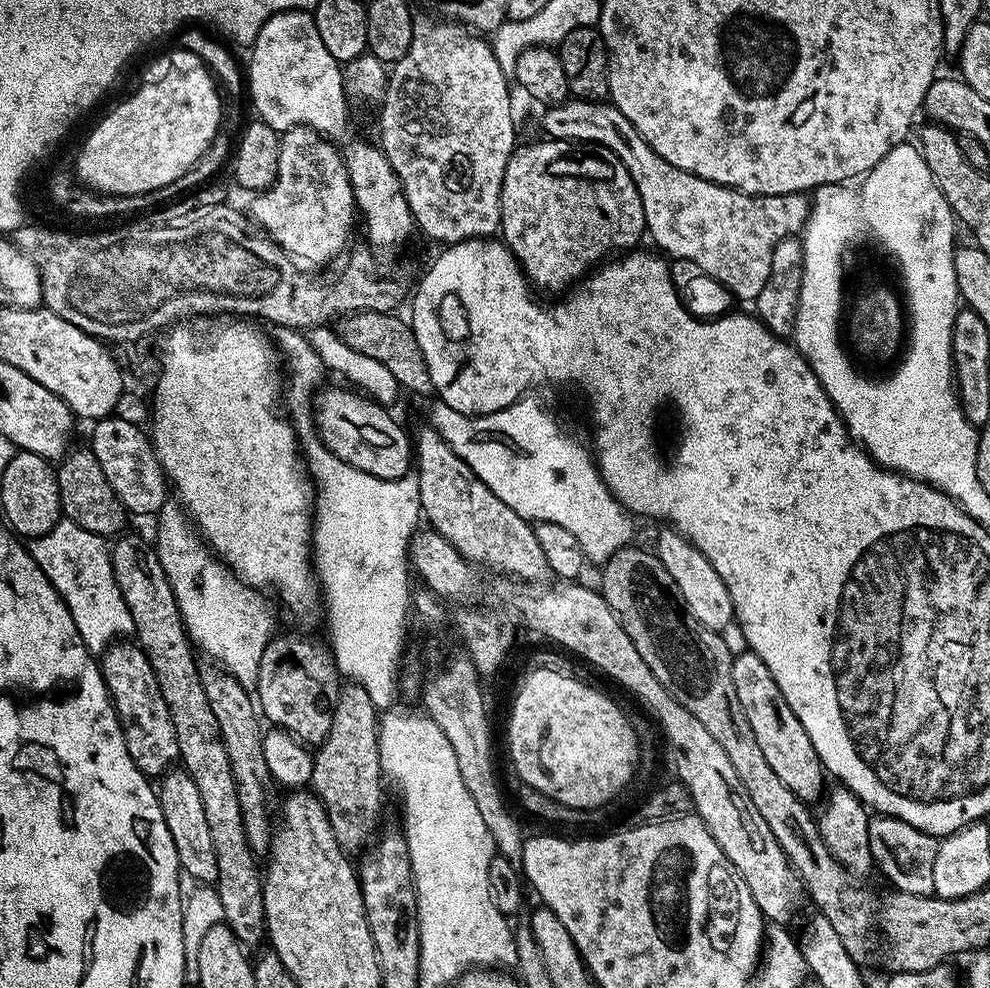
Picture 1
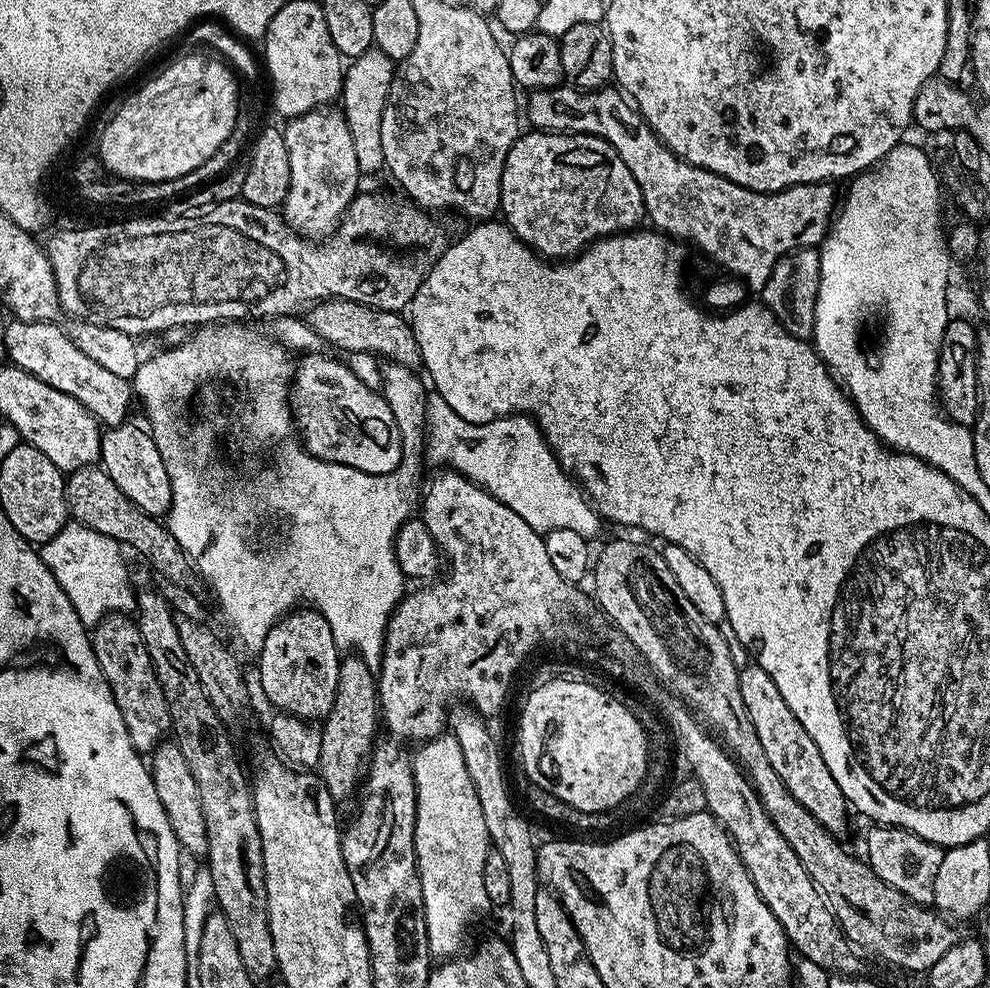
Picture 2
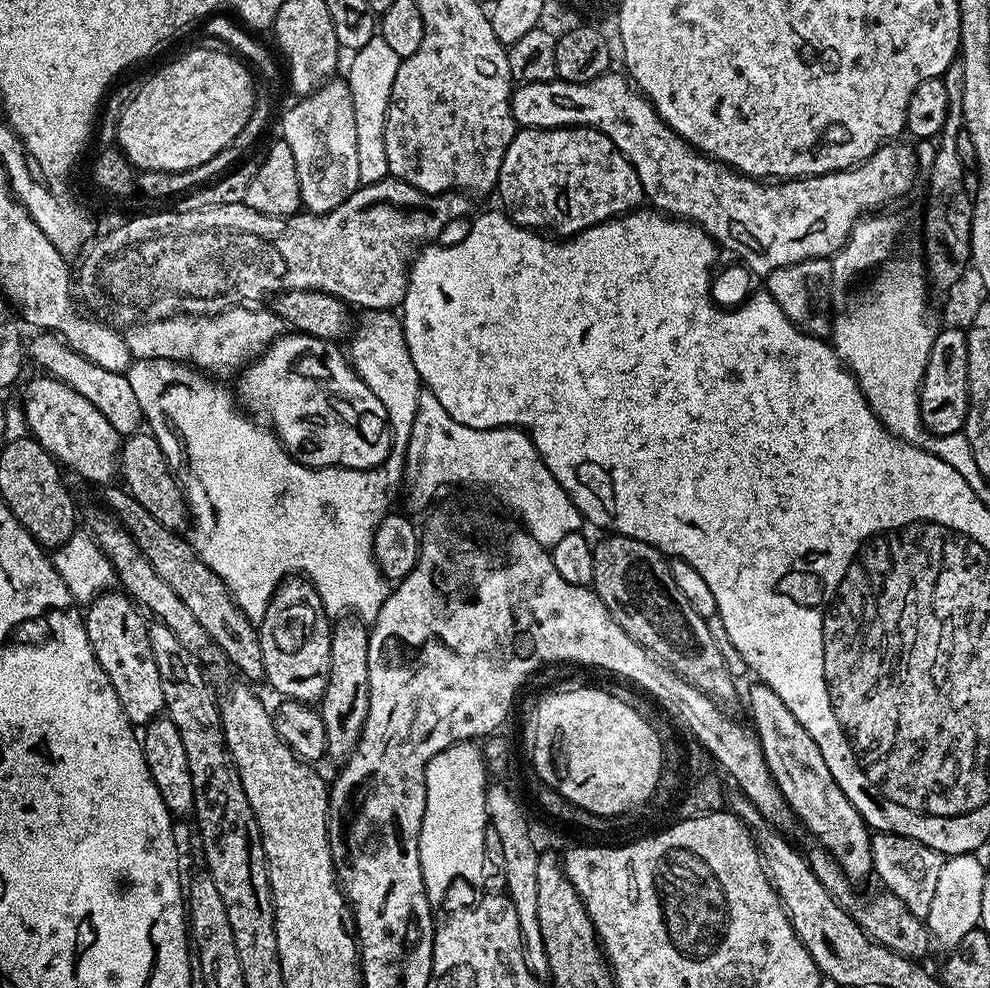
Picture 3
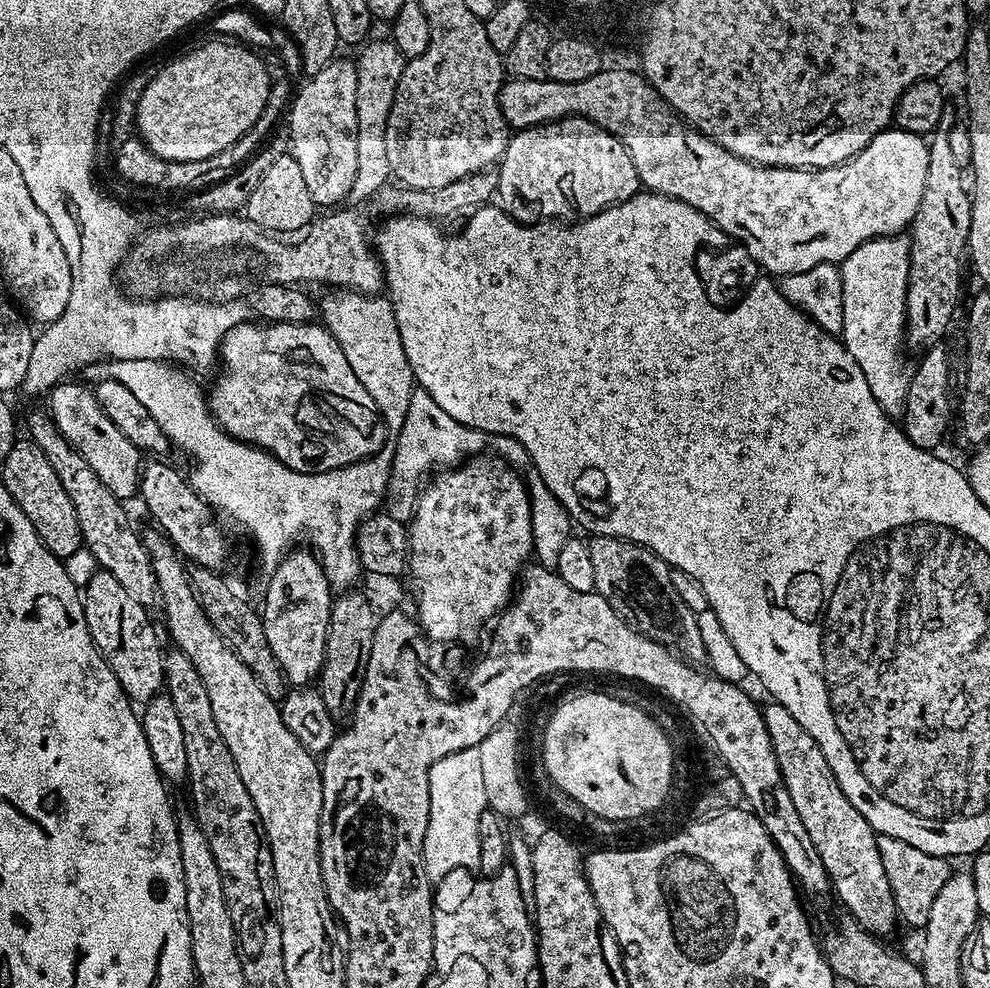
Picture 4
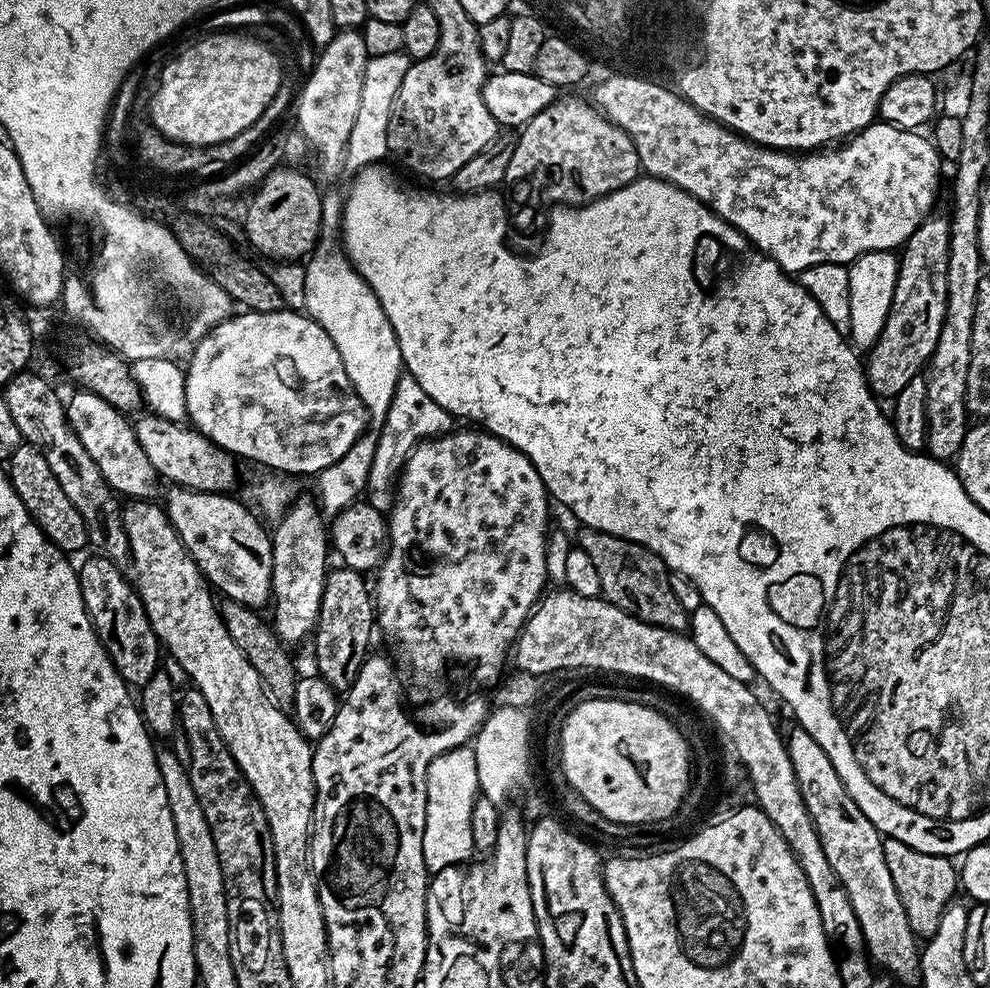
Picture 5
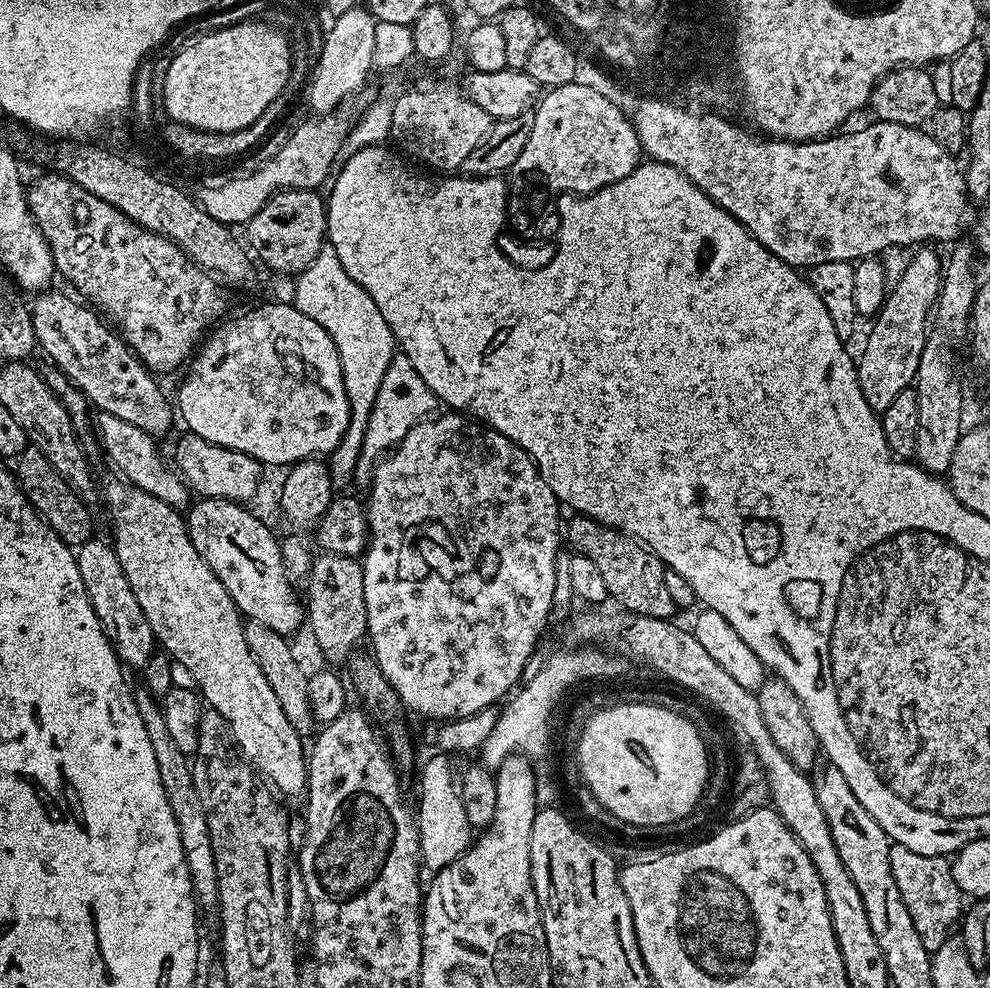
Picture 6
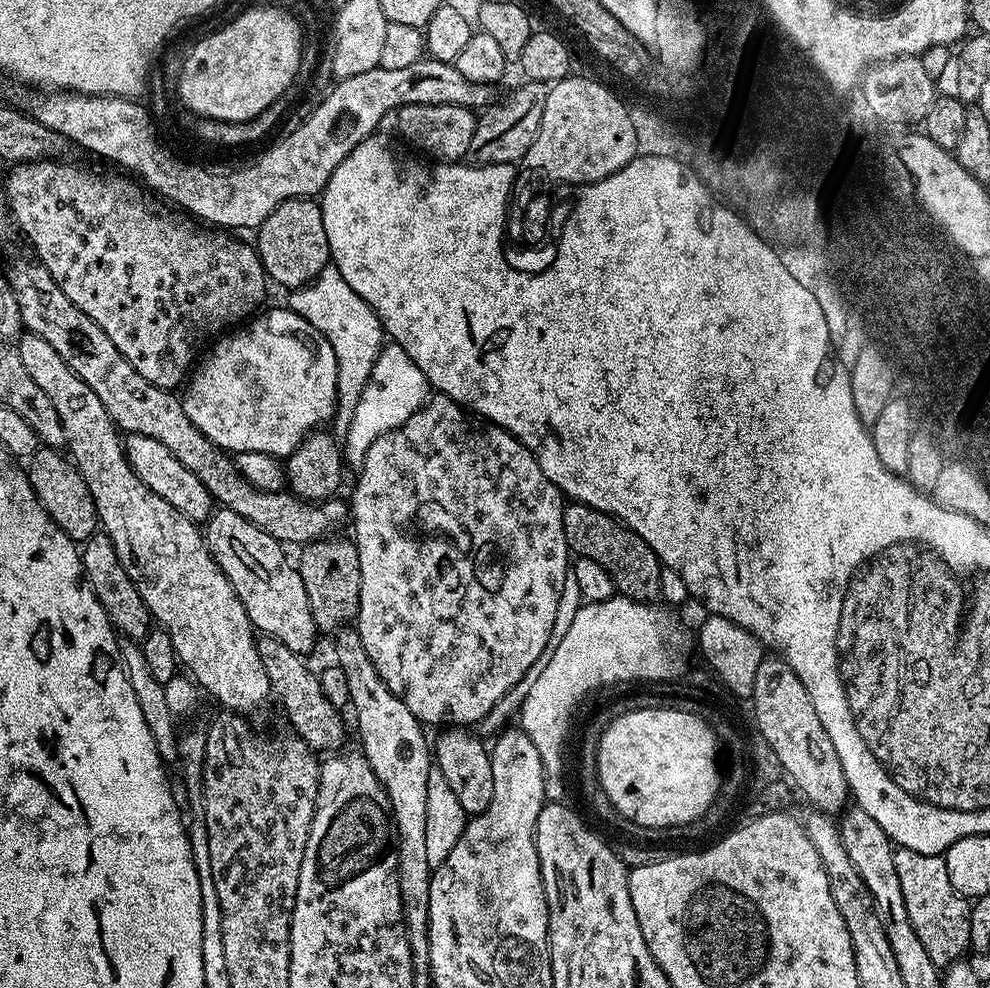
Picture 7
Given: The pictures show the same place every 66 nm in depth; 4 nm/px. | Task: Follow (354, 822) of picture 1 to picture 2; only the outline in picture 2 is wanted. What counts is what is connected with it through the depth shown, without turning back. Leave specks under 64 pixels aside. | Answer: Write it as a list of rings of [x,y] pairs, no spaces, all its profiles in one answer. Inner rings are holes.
[[[348,654],[341,659],[334,706],[319,729],[321,758],[318,775],[326,790],[330,790],[332,799],[337,802],[343,802],[358,788],[366,772],[366,761],[372,755],[374,741],[377,739],[376,728],[378,732],[376,681],[373,669],[369,668],[361,656]]]

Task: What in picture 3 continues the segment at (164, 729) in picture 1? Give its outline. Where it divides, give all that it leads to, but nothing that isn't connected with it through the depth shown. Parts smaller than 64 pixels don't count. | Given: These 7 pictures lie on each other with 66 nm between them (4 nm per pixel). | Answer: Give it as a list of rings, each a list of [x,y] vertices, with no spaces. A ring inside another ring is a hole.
[[[107,590],[96,596],[87,605],[84,625],[90,638],[90,646],[102,666],[102,670],[110,678],[110,686],[114,686],[114,694],[118,694],[118,702],[133,726],[145,726],[164,712],[164,695],[162,694],[162,678],[158,674],[158,662],[154,662],[154,653],[150,650],[149,621],[144,620],[145,613],[134,603],[131,596],[120,590]]]

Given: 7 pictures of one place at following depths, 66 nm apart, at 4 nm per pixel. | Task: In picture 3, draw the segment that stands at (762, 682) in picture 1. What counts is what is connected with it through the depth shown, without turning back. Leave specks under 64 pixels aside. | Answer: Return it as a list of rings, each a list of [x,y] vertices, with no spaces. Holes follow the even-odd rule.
[[[759,682],[753,685],[748,692],[750,724],[760,740],[773,782],[791,806],[793,815],[802,820],[807,830],[818,838],[817,843],[838,861],[849,880],[859,882],[870,876],[873,873],[871,831],[850,798],[842,794],[842,786],[834,782],[834,774],[830,774],[822,750],[818,750],[814,738],[806,734],[802,722],[790,714],[786,702],[782,702],[770,686]]]

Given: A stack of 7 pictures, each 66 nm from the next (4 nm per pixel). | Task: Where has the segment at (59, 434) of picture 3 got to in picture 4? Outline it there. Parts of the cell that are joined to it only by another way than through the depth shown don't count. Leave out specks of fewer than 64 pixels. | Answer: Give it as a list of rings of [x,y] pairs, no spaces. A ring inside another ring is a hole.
[[[61,382],[51,390],[47,397],[47,399],[49,398],[48,405],[46,405],[47,411],[56,424],[56,428],[66,438],[66,442],[70,442],[70,446],[74,446],[74,450],[78,450],[78,454],[82,454],[82,458],[86,458],[86,462],[90,462],[94,474],[98,474],[98,478],[102,478],[102,482],[108,487],[110,494],[114,494],[119,500],[131,501],[131,496],[135,497],[140,490],[142,471],[140,449],[134,446],[134,442],[130,442],[130,438],[126,438],[126,434],[122,434],[122,430],[118,430],[118,426],[114,426],[114,422],[110,422],[110,418],[102,410],[102,406],[96,401],[95,391],[91,387],[83,388],[80,384],[70,383]]]

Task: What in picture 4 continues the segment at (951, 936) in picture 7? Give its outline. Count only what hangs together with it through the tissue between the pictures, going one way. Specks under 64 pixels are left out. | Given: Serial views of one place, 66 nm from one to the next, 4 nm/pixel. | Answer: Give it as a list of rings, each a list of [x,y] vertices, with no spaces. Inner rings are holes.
[[[877,835],[877,844],[883,869],[886,870],[890,890],[893,891],[894,902],[897,904],[899,919],[916,930],[923,929],[930,918],[934,898],[938,898],[938,890],[942,890],[950,875],[949,861],[943,856],[926,854],[926,850],[918,850],[918,846],[902,842],[902,838]]]

